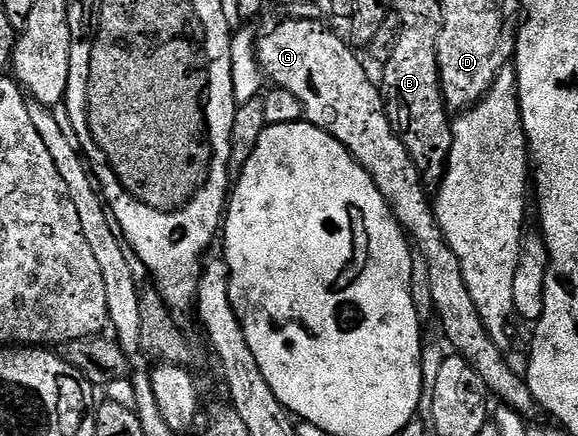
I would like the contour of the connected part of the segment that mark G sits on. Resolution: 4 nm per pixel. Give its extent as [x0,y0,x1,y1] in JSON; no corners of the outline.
[256,16,539,418]

